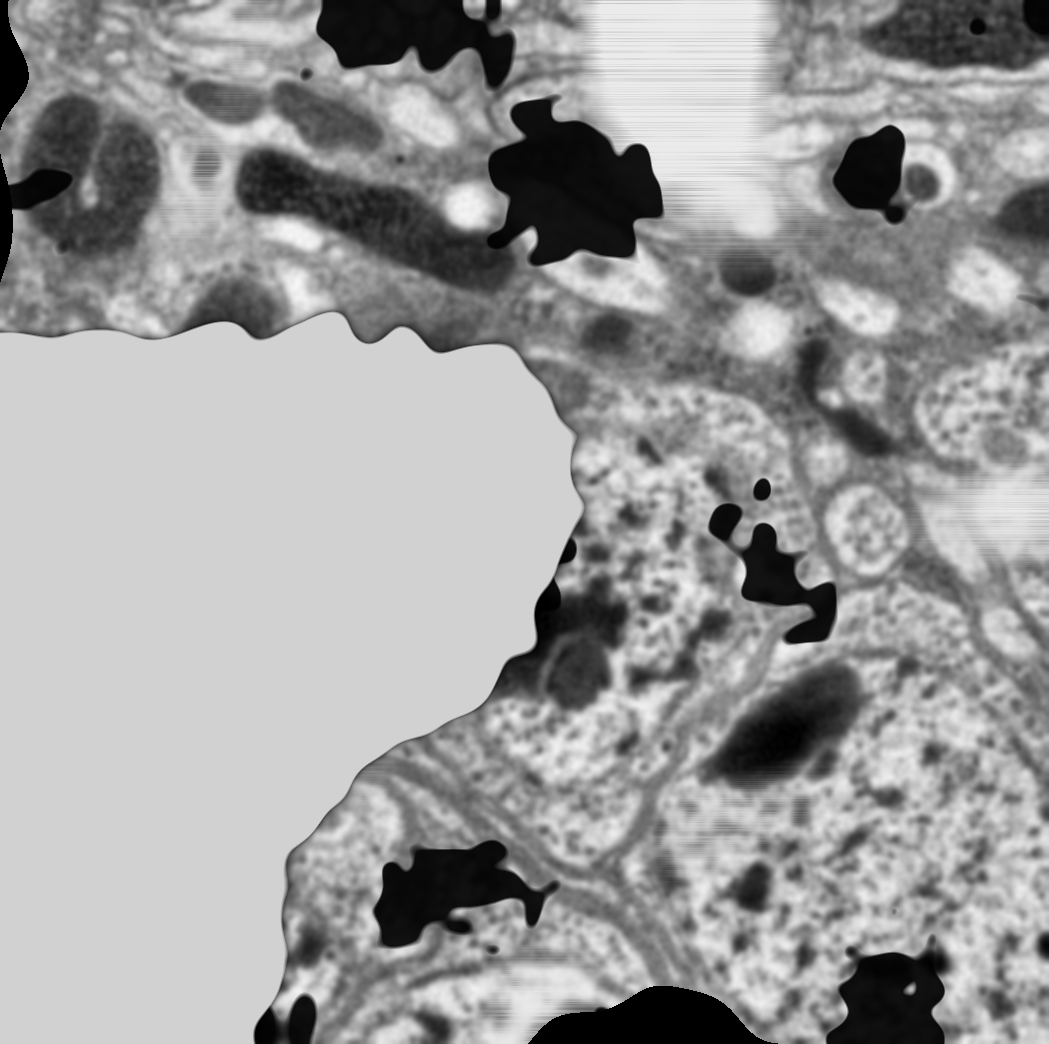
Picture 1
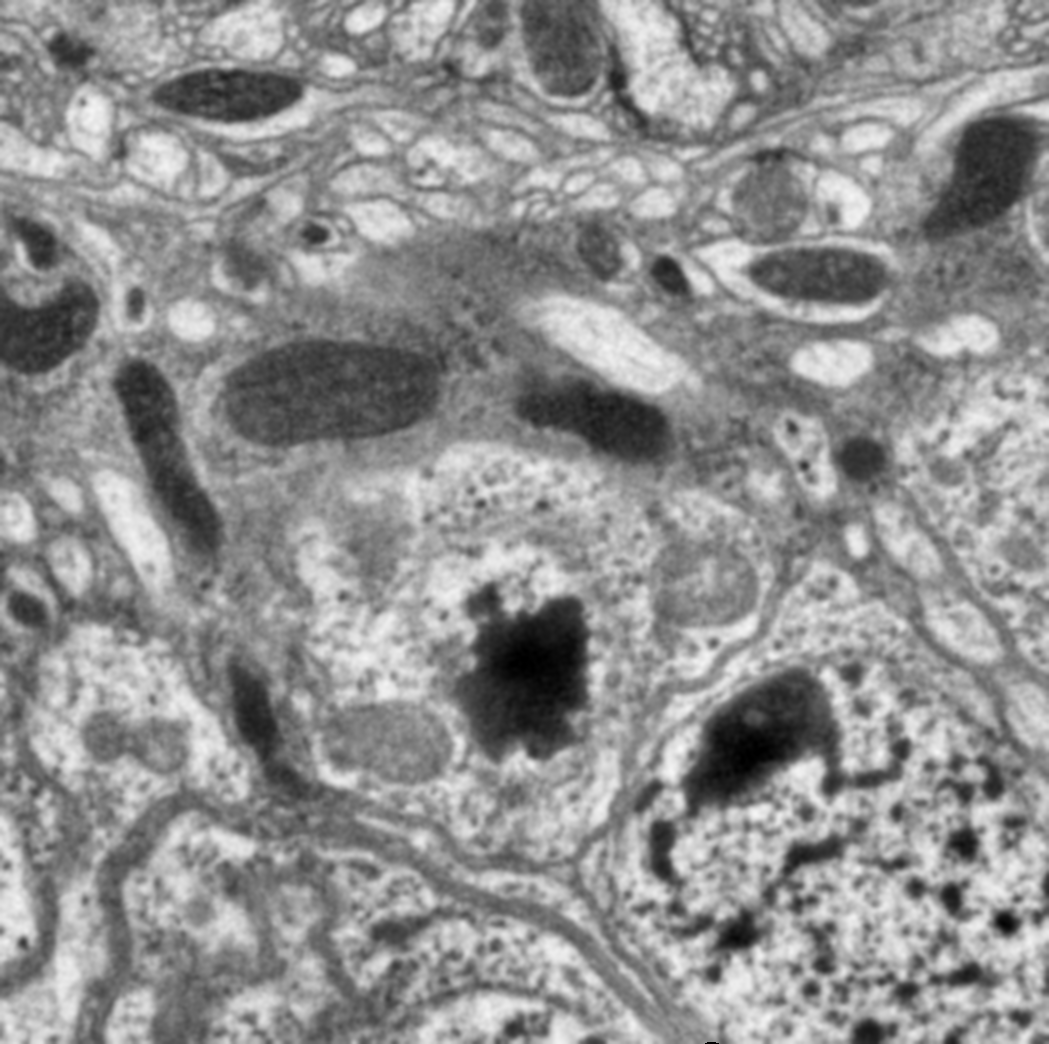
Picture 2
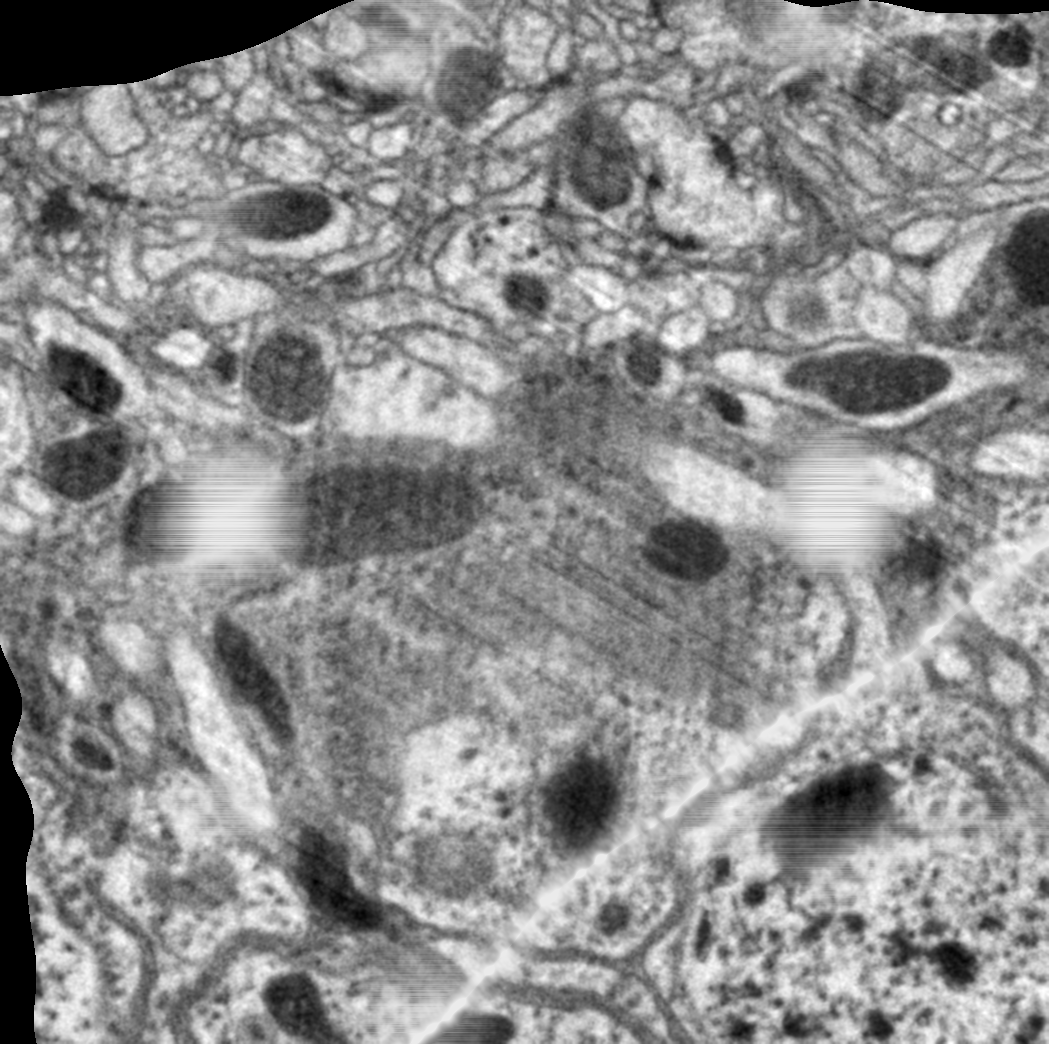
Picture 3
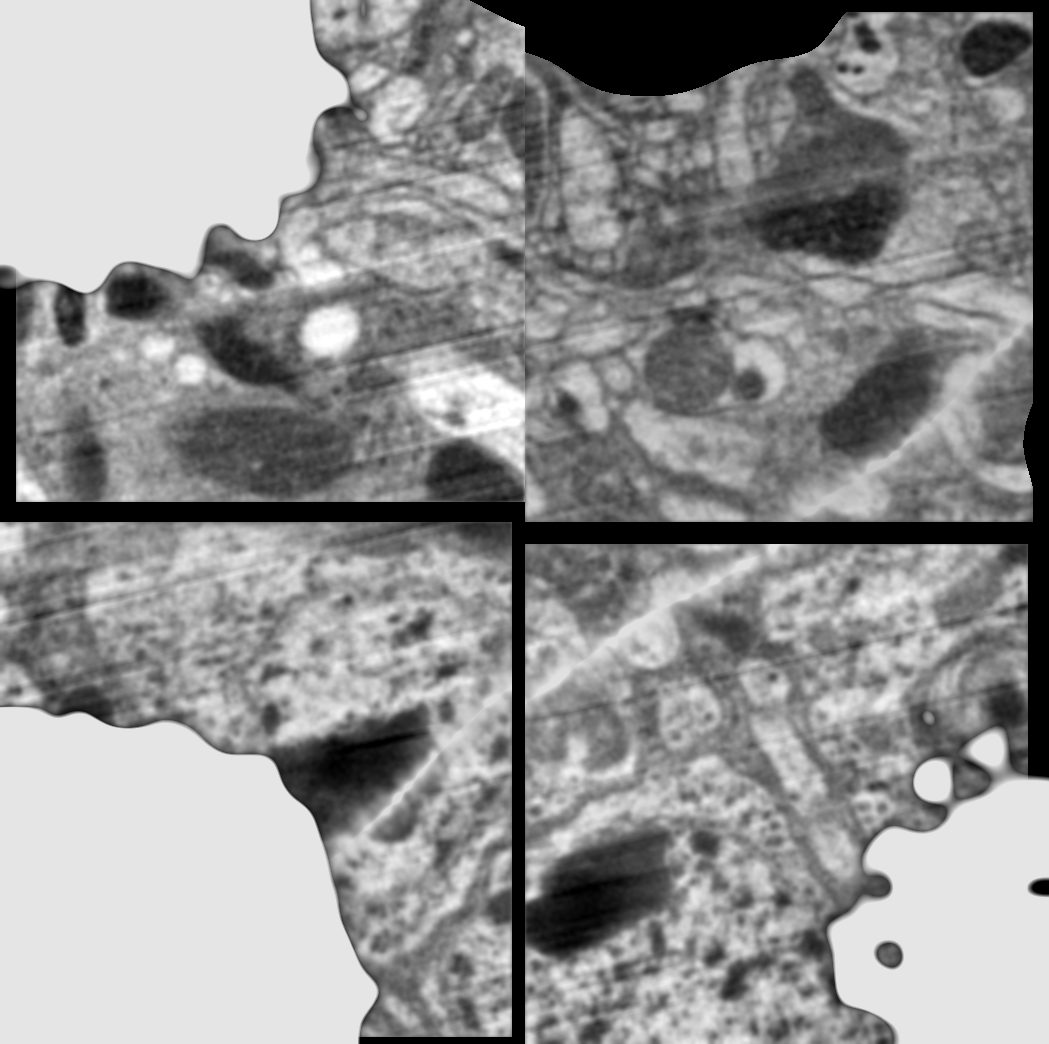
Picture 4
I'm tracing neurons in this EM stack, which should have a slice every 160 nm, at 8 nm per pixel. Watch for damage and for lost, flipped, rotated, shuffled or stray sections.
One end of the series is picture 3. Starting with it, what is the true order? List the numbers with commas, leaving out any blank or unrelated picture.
3, 2, 4, 1

